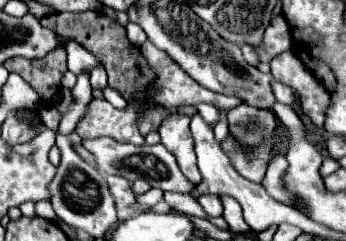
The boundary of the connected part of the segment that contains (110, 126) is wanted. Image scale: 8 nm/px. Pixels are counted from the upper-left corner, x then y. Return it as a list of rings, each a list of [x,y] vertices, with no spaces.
[[[93,99],[89,105],[89,115],[81,121],[81,127],[75,132],[82,139],[89,137],[113,137],[119,143],[143,145],[143,135],[137,129],[137,113],[129,107],[129,111],[117,111],[105,99]]]

